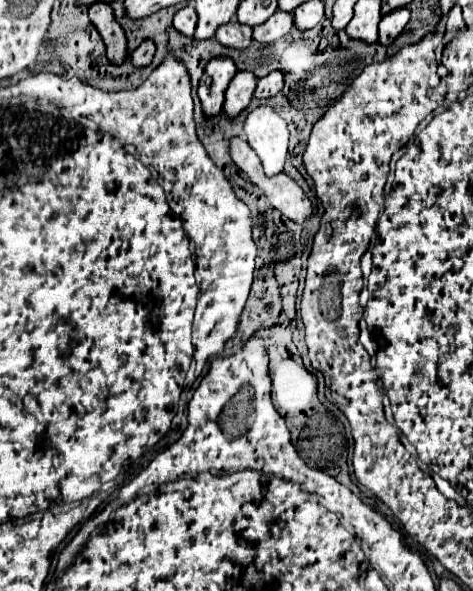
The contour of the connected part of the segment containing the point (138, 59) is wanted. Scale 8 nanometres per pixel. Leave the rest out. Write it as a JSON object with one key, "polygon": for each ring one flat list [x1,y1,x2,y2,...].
{"polygon":[[145,41,145,43,141,43,141,45,137,47,137,51,131,53,131,63,133,63,133,67,137,67,137,69,147,67,147,65,151,65,153,55,155,55,155,43,153,43,153,41]]}

